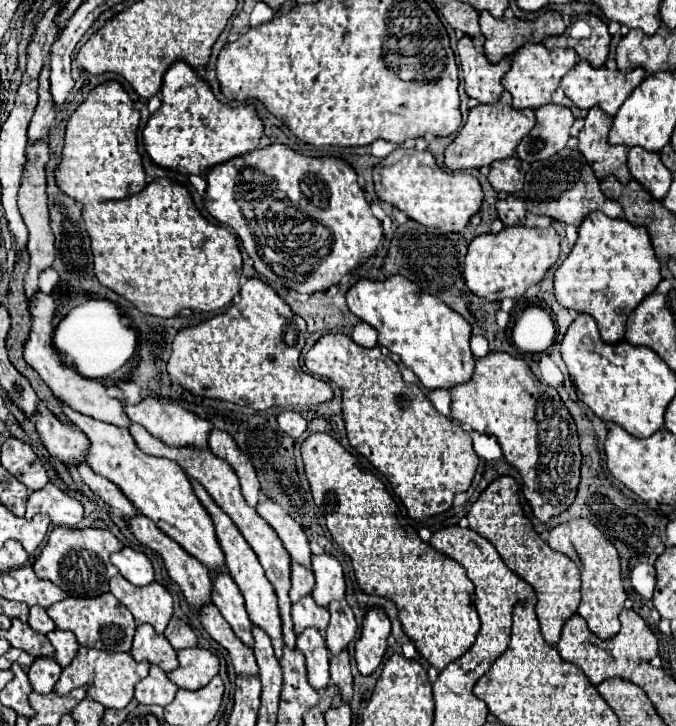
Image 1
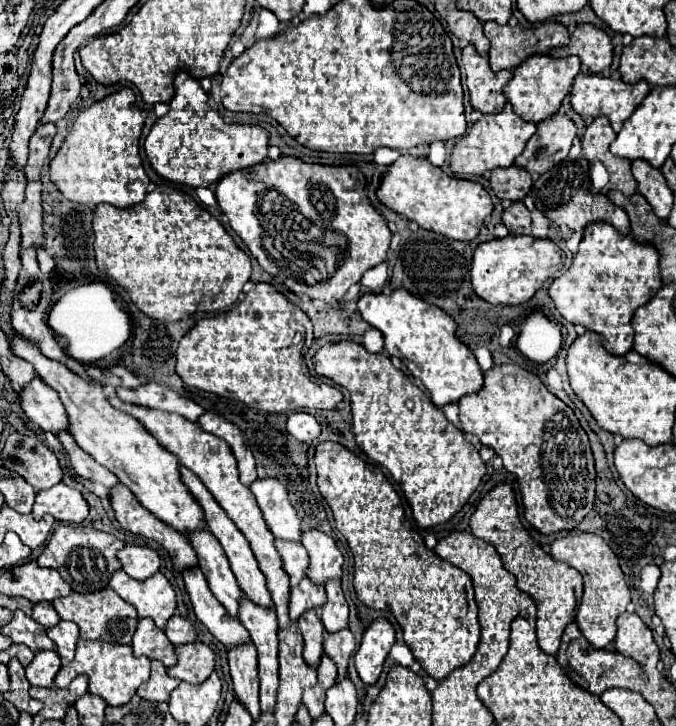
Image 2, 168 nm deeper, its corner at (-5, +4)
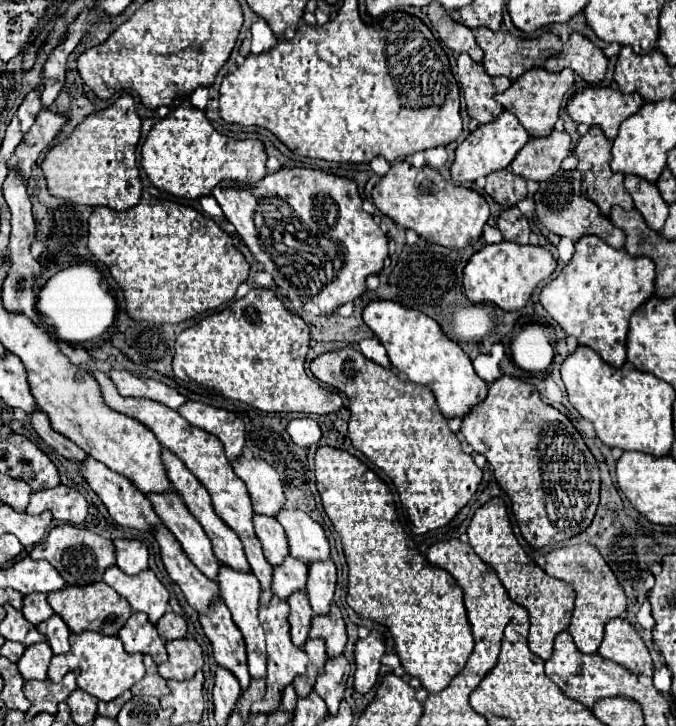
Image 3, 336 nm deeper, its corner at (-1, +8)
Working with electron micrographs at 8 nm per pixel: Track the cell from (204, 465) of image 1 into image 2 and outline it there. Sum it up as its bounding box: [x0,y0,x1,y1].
[109,393,291,625]

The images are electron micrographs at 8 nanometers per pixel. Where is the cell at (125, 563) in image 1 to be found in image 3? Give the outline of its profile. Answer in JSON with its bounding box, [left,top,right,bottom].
[115,539,149,575]

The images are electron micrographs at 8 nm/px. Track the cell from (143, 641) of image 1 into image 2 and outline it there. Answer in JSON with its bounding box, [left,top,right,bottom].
[131,619,177,667]

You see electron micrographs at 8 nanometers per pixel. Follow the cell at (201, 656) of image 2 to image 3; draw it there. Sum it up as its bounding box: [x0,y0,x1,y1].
[159,639,203,681]

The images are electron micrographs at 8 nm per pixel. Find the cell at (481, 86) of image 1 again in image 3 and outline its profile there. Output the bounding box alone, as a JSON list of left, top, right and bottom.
[457,53,511,123]

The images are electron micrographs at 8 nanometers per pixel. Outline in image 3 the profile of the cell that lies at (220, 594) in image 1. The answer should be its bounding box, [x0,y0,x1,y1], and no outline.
[149,489,221,581]

